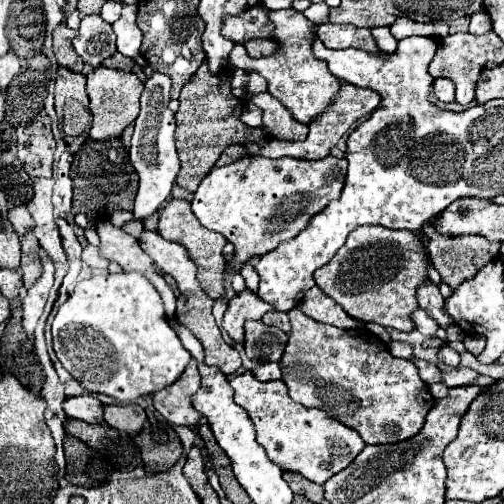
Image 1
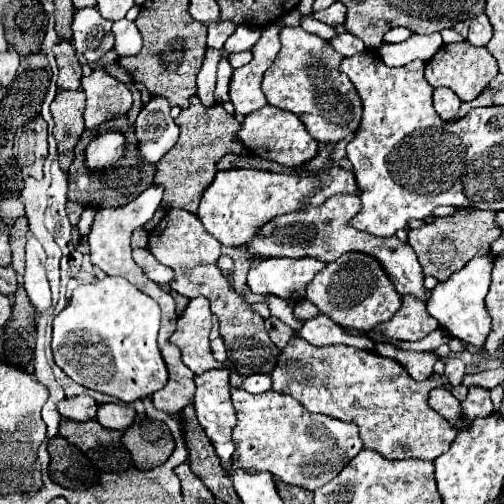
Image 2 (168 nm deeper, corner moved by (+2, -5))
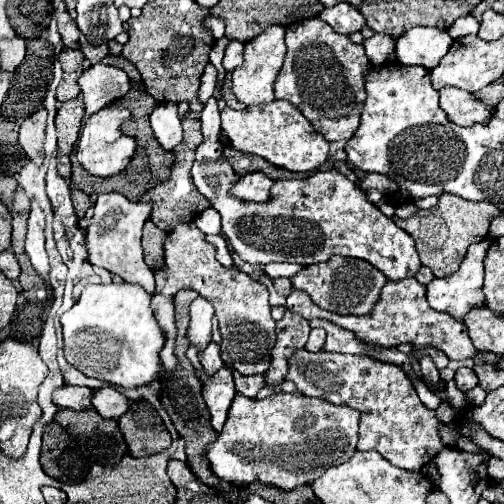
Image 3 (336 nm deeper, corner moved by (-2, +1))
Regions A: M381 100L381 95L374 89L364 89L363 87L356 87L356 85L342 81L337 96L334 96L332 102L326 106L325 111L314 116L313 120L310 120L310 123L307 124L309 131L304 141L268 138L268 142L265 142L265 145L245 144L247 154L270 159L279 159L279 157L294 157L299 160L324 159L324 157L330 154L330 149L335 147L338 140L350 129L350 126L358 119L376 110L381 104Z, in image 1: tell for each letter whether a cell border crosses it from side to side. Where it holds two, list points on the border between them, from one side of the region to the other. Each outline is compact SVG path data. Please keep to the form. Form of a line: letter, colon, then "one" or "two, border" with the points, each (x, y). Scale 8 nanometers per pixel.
A: one

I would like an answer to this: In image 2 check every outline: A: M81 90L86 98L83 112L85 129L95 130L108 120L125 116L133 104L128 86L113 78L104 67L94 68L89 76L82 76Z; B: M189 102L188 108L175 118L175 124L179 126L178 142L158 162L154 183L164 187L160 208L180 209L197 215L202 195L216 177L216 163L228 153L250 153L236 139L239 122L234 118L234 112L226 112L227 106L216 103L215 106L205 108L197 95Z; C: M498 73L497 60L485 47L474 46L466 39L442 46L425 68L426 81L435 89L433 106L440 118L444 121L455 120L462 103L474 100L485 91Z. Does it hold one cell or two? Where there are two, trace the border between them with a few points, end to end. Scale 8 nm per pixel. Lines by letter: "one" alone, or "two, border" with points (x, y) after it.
A: one
B: one
C: two, border (435, 89), (440, 86), (448, 87), (462, 102)

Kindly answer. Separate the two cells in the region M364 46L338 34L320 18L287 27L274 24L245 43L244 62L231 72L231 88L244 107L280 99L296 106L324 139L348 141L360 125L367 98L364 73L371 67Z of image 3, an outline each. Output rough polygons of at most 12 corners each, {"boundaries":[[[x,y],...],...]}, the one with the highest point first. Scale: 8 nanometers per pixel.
{"boundaries":[[[320,18],[287,26],[275,99],[348,141],[367,98],[364,46]],[[285,26],[245,43],[231,88],[244,107],[273,102]]]}

